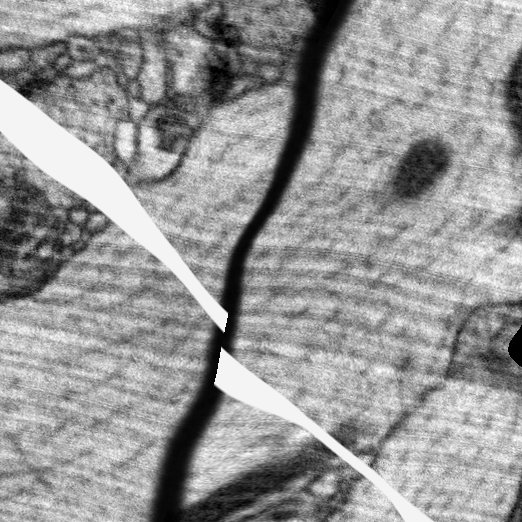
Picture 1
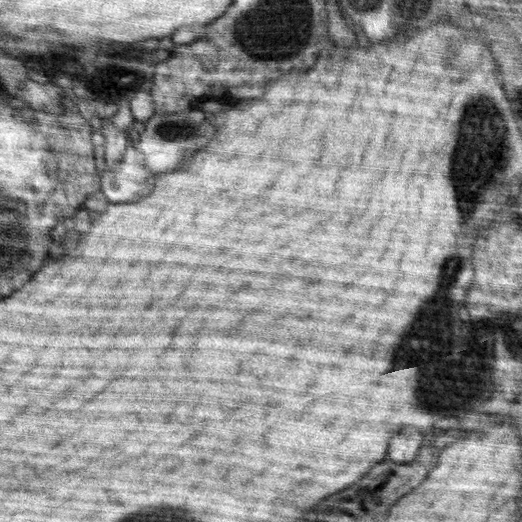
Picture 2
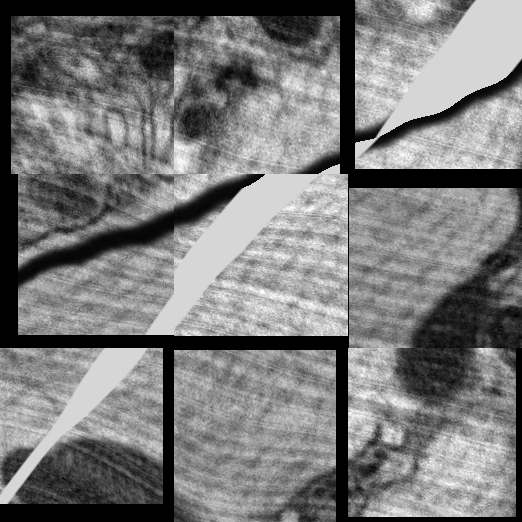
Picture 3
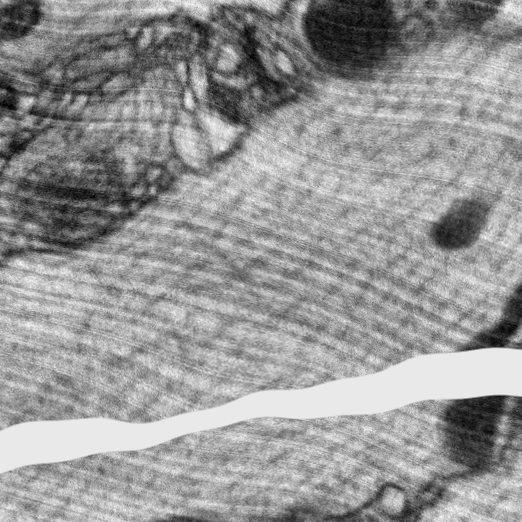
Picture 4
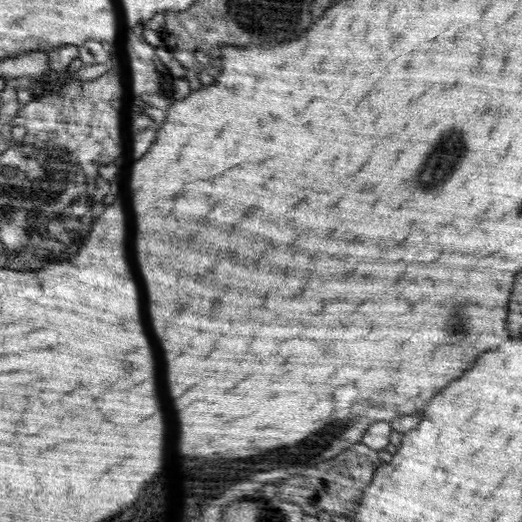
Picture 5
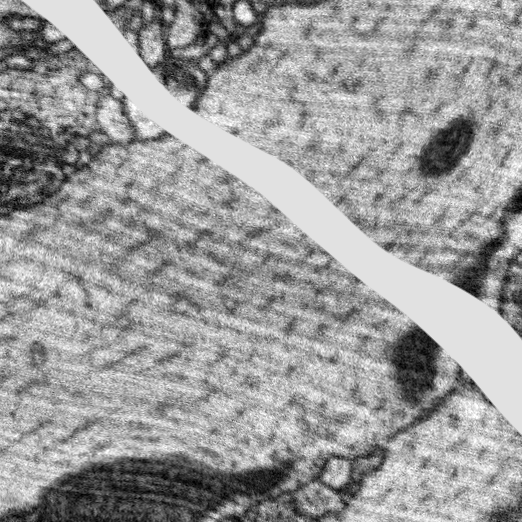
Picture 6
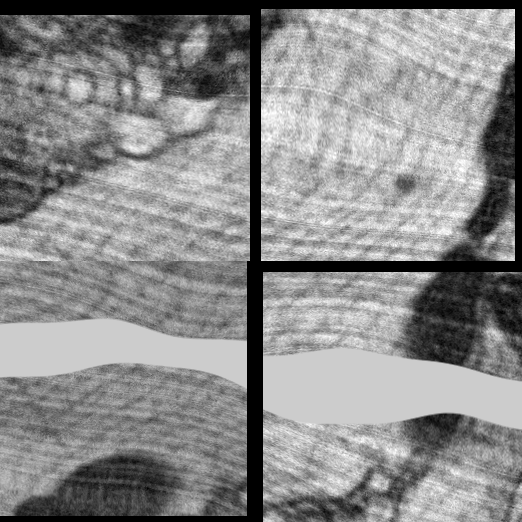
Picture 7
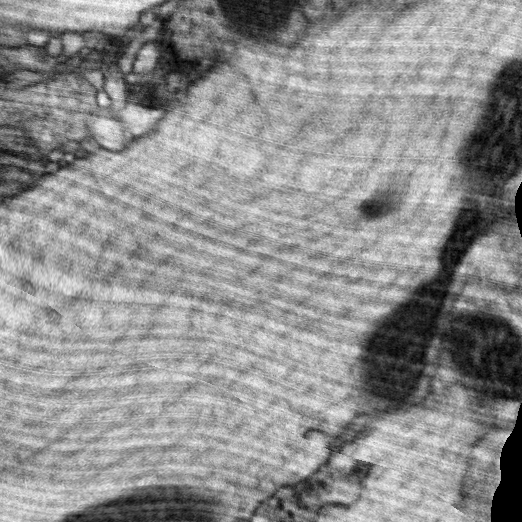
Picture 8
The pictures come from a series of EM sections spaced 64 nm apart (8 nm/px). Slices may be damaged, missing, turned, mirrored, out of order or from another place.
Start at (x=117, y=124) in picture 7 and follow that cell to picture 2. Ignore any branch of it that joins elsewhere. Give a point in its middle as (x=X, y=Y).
(x=132, y=182)

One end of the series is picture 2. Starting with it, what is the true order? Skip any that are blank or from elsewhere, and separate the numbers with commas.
2, 3, 7, 8, 4, 6, 5, 1

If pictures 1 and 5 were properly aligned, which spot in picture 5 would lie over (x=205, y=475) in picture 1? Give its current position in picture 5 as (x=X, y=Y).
(x=300, y=419)

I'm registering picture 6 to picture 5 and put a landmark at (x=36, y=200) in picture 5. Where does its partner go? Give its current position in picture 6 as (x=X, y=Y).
(x=8, y=155)

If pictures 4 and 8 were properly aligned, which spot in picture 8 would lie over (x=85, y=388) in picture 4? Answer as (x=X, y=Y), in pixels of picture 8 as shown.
(x=7, y=418)

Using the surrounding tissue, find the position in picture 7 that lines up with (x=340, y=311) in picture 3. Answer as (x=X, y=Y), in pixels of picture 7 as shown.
(x=341, y=301)

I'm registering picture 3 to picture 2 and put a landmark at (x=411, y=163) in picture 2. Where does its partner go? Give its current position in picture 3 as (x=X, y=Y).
(x=480, y=145)

